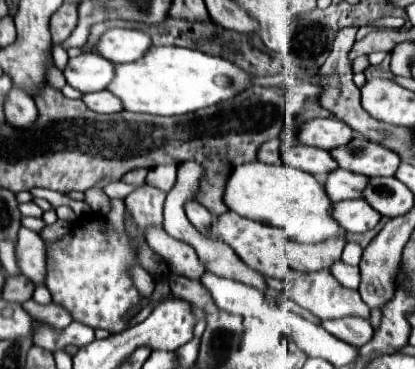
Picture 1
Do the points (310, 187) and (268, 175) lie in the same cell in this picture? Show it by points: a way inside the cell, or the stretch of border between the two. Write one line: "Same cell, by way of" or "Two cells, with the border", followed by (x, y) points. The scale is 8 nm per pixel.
Same cell, by way of (289, 191)

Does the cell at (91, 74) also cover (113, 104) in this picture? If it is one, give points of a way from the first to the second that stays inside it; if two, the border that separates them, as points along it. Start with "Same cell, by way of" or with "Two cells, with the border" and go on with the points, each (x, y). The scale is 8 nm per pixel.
Two cells, with the border (83, 95), (87, 93), (99, 92), (100, 90), (108, 89)

